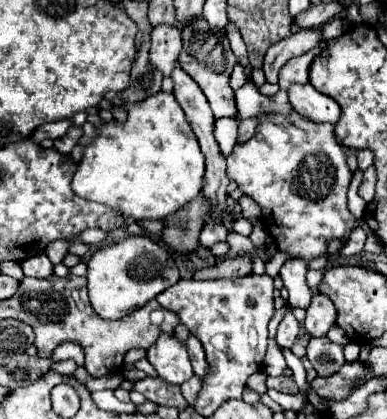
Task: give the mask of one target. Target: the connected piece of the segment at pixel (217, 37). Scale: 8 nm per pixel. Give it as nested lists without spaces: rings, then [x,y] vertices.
[[[198,18],[194,22],[196,26],[186,26],[182,30],[182,54],[180,54],[180,66],[184,72],[200,86],[204,96],[208,98],[212,106],[214,118],[236,118],[238,120],[238,110],[236,110],[236,100],[234,100],[234,90],[228,86],[228,78],[232,74],[232,68],[236,66],[236,58],[230,50],[230,42],[222,30],[210,30],[206,26],[204,18]]]

